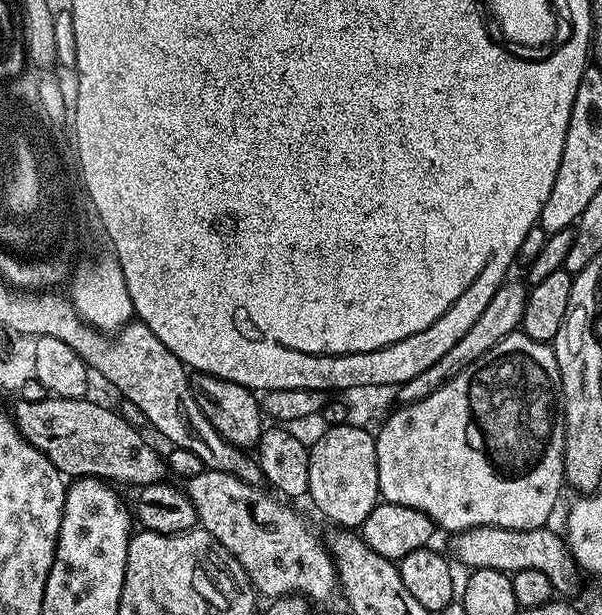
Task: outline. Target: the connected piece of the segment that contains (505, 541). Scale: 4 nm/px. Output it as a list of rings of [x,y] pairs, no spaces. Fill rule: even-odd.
[[[497,526],[467,528],[463,532],[454,533],[453,540],[456,556],[454,559],[459,559],[467,570],[480,568],[508,574],[521,570],[538,570],[540,574],[545,574],[545,578],[549,578],[549,582],[559,594],[573,591],[581,579],[579,565],[572,558],[564,537],[560,533],[558,536],[551,526],[533,530],[509,530]]]

